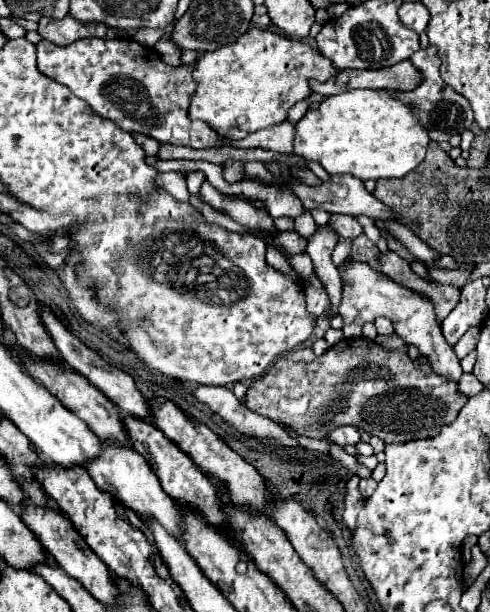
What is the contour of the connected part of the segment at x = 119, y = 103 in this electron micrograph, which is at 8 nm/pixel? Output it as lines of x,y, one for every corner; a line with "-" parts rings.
78,39
66,47
40,41
36,43
36,57
42,75
66,85
76,97
84,99
92,111
116,121
116,125
128,133
144,133
160,143
194,149
226,145
226,139
212,127
202,121
190,121
186,115
192,89
196,89
192,67
168,71
168,65
160,63
154,49
142,47
134,39

